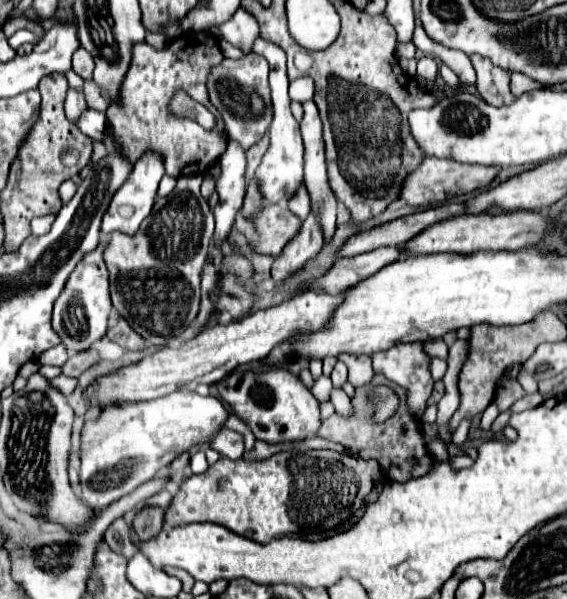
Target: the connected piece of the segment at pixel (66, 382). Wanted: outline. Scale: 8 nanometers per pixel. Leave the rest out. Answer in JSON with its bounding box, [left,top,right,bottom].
[53,375,77,395]

